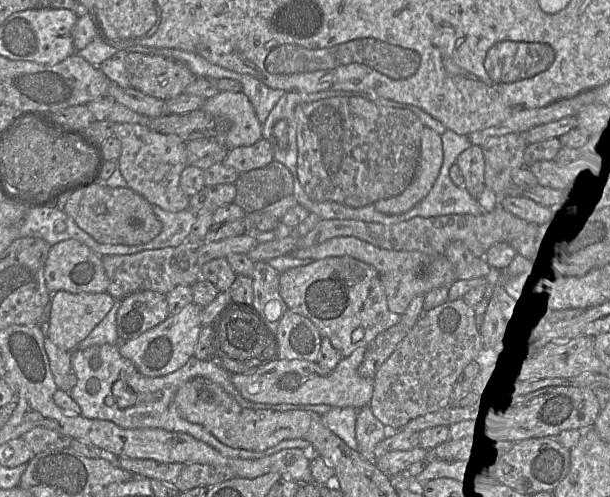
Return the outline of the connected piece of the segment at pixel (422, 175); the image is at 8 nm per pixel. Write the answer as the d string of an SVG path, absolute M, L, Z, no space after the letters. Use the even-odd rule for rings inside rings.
M425 126L421 133L420 156L413 180L401 194L375 202L376 210L387 215L397 215L412 209L431 190L442 162L441 135Z

